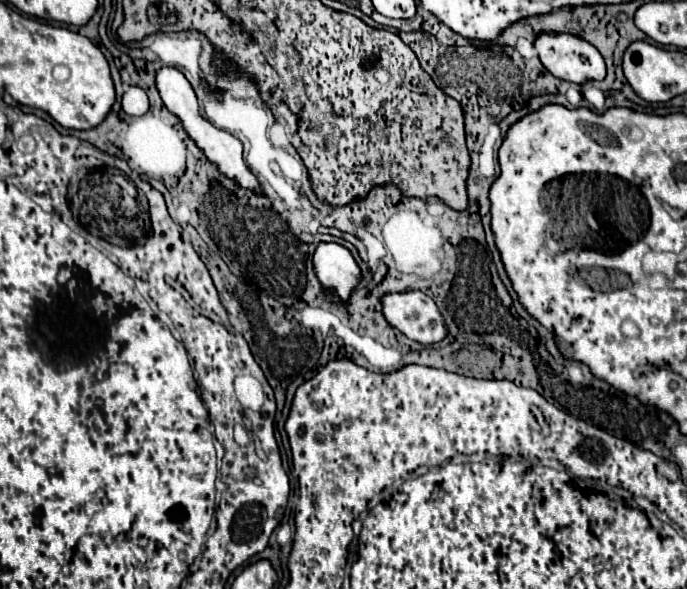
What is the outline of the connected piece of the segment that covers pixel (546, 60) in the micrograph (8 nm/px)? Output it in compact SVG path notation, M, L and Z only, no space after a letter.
M540 32L534 42L534 48L544 68L556 78L582 84L586 80L602 80L606 76L606 66L600 52L592 44L586 44L586 40L582 40L580 36L570 36L562 32Z

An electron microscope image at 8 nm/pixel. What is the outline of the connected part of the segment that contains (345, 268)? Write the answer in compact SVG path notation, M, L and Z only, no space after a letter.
M318 244L314 272L324 288L332 288L342 300L360 284L360 268L352 254L340 244Z

